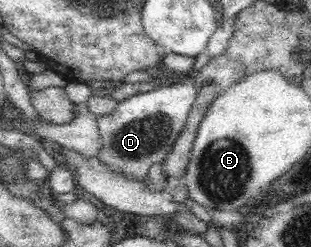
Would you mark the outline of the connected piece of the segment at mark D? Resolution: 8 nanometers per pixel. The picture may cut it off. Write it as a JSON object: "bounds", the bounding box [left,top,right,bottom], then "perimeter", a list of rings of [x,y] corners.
{"bounds":[97,80,198,179],"perimeter":[[[196,80],[160,85],[160,89],[156,87],[122,100],[109,115],[98,116],[97,124],[102,140],[102,153],[98,158],[114,170],[143,179],[152,165],[162,163],[174,145],[189,117],[192,104],[196,101],[198,89]]]}

